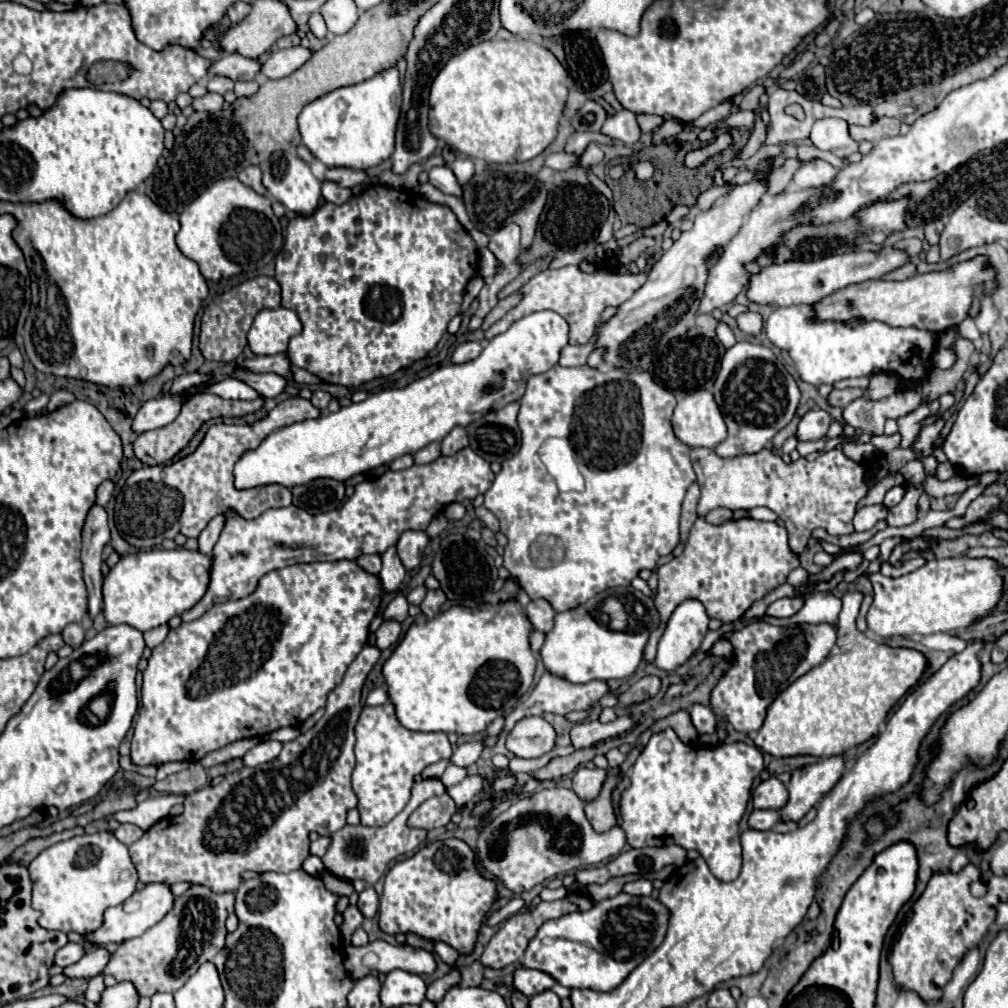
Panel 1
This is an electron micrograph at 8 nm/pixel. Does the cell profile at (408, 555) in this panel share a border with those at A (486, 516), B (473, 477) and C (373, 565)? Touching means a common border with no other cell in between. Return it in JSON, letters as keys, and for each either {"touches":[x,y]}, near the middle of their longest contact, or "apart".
{"A":"apart","B":{"touches":[406,531]},"C":"apart"}

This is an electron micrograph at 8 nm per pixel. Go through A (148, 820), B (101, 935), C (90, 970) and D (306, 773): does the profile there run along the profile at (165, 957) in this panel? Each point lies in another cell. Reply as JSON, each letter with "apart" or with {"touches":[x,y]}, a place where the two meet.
{"A":"apart","B":{"touches":[150,927]},"C":{"touches":[108,961]},"D":{"touches":[212,889]}}

